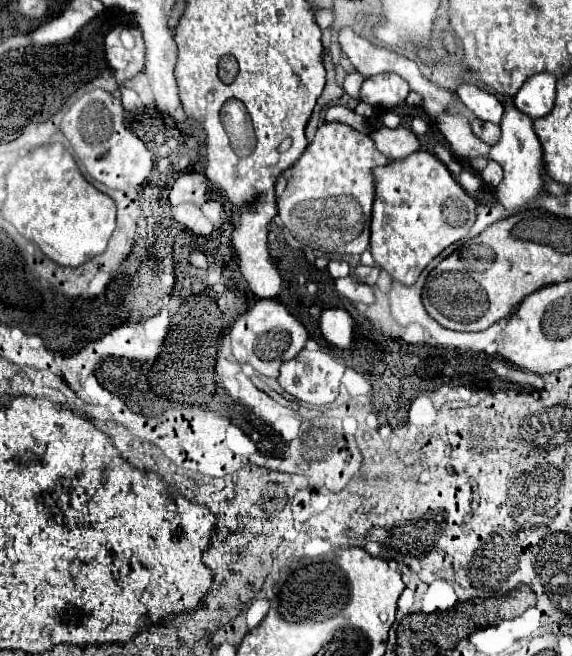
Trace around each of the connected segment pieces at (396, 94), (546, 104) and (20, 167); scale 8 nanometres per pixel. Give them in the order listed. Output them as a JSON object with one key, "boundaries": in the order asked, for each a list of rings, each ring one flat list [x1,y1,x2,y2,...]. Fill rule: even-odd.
{"boundaries":[[[382,72,364,80,360,88,360,100,372,106,398,106,406,100,410,86,404,78,392,72]],[[534,74,514,96,516,108,534,118,542,118,550,114,556,100,556,76,554,74]],[[44,144,30,154,18,158,6,176,6,200,2,206,2,216,8,220,24,238,34,242,50,260,60,266,80,266,90,258,106,250,108,238,116,228,116,204,96,190,80,174,74,158,66,152,62,144]]]}

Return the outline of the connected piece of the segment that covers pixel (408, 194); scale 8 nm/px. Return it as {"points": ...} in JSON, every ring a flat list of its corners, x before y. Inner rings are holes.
{"points":[[414,152,404,160,394,160,382,168,376,168,374,178,376,198,372,208,370,252,380,270,388,272,396,282,410,286,444,248,462,240,470,232,470,228,476,222,476,202,458,186,458,182,450,176,446,166,440,160,436,160,430,152]]}

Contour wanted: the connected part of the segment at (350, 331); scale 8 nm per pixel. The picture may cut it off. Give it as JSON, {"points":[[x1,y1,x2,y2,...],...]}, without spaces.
{"points":[[330,308,322,312,320,328,324,338,338,346,338,348,350,348,352,336,354,336,354,320,352,316,342,308]]}

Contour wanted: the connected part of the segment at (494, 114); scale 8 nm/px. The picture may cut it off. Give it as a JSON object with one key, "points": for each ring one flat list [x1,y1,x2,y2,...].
{"points":[[462,84,458,88,458,98,464,106,468,106,480,120,488,120,494,124,500,124,504,106,498,102,496,96,490,92,474,86,474,84]]}

